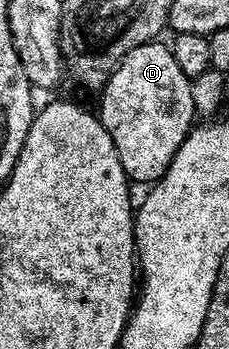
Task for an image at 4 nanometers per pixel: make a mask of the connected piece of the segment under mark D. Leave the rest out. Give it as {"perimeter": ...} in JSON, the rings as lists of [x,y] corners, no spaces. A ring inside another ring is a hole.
{"perimeter":[[[149,41],[135,47],[121,60],[100,94],[99,116],[111,143],[115,143],[119,163],[123,163],[130,182],[138,181],[144,187],[160,181],[195,125],[191,78],[179,71],[172,48],[161,44]]]}

